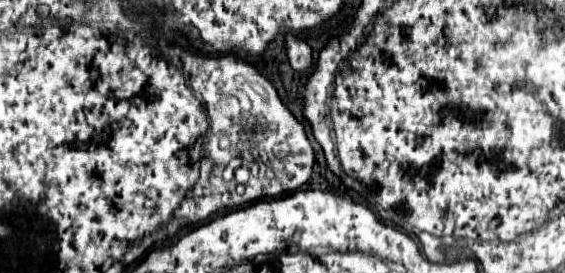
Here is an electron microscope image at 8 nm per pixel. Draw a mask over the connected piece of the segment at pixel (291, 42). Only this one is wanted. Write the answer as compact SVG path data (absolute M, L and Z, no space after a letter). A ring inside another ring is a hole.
M288 35L286 51L288 51L288 59L290 59L290 65L294 71L306 71L312 67L312 51L306 45L306 41L298 39L296 35Z

